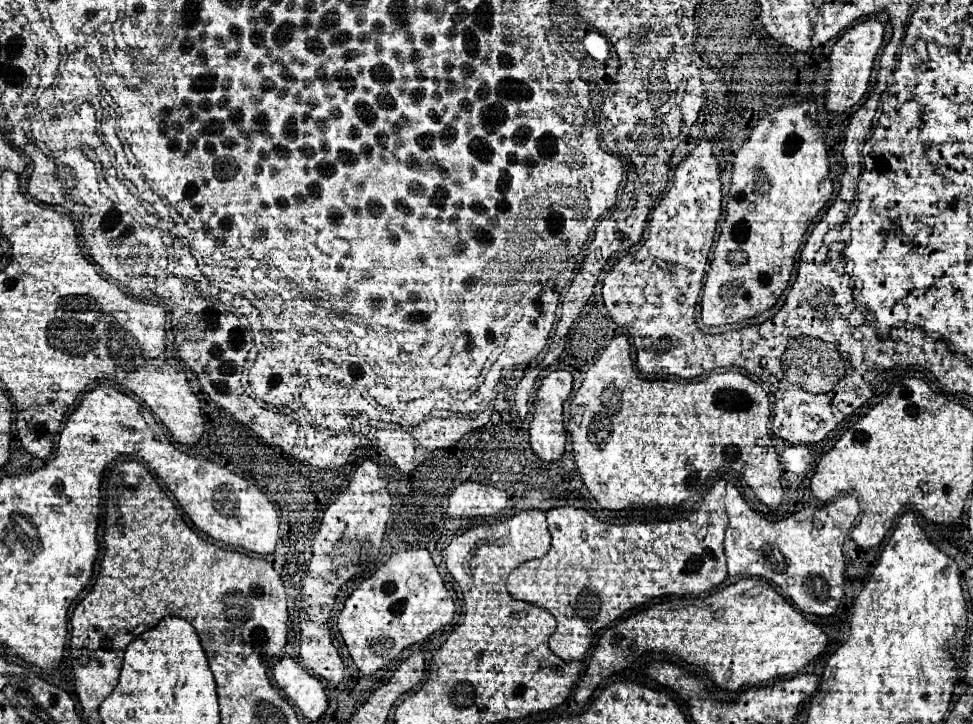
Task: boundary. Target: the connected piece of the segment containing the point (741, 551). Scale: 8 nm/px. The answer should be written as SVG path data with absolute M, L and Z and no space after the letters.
M728 482L726 486L726 498L724 498L726 514L728 514L728 530L724 538L724 550L728 558L728 576L760 576L776 586L782 588L784 594L792 598L792 602L798 606L804 614L818 614L818 616L830 616L836 612L840 598L844 596L844 556L842 556L842 544L848 536L850 528L856 522L856 516L860 512L860 504L856 496L840 496L836 502L820 506L820 508L802 508L778 522L770 522L762 514L754 512L740 496L736 486Z

